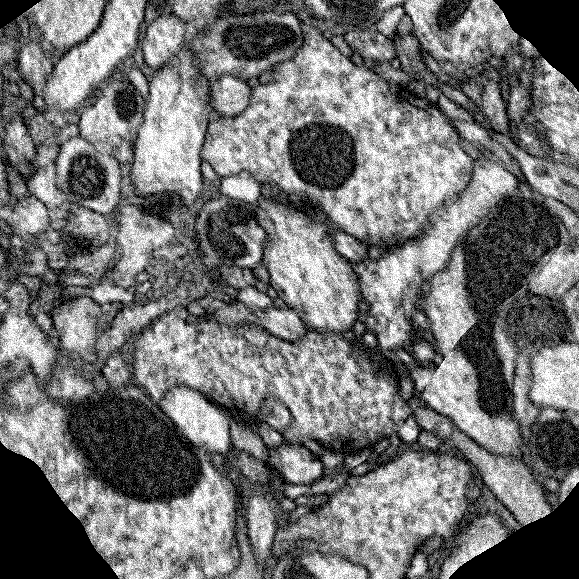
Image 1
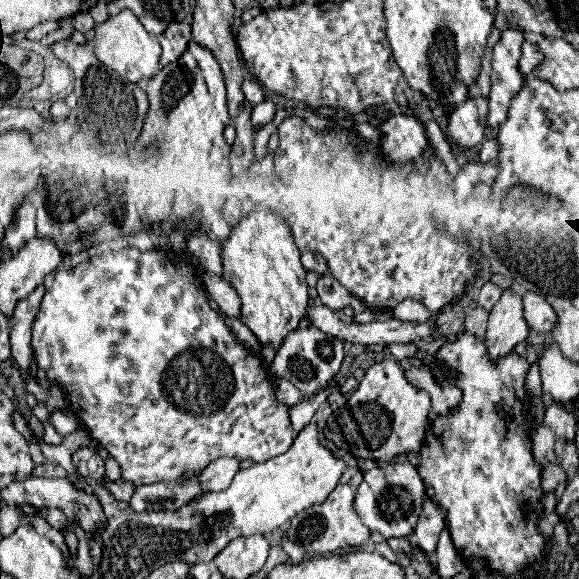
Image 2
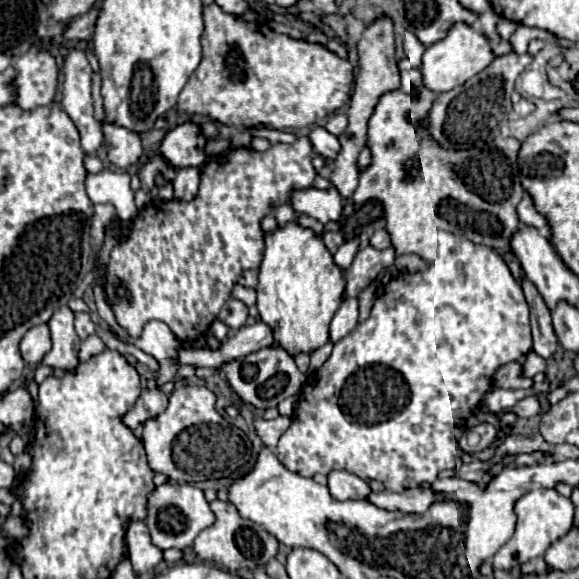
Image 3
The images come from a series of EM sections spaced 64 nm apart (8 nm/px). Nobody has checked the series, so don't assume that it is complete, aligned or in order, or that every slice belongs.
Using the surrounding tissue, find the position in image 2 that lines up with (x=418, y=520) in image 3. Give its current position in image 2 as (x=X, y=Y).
(x=144, y=514)

